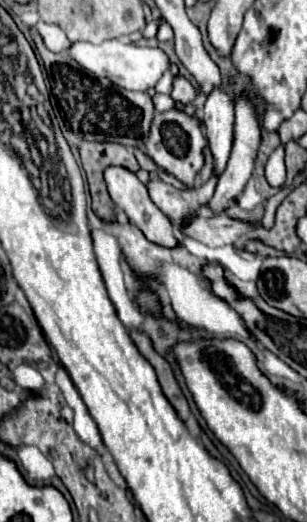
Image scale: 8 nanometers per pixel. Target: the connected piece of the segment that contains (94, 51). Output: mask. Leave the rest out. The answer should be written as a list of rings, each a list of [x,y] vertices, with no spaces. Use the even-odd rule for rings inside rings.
[[[106,40],[102,44],[88,44],[88,42],[74,42],[70,50],[64,50],[68,58],[74,58],[82,68],[90,70],[96,76],[104,76],[116,86],[126,90],[146,90],[152,88],[164,70],[170,66],[168,56],[160,48],[136,46],[128,40]]]

